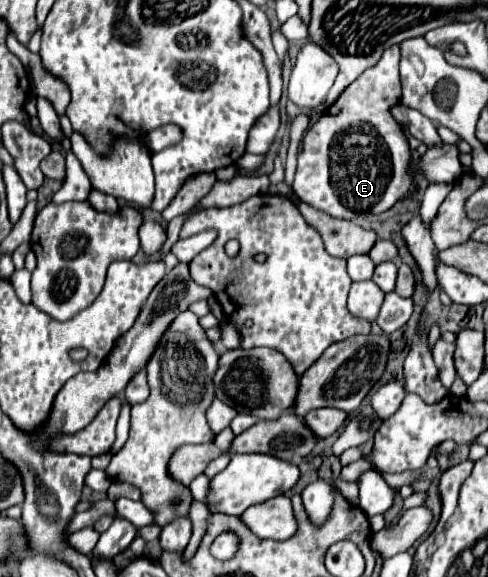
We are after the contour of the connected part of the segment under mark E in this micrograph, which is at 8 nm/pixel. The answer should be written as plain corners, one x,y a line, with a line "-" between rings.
399,45
389,47
383,53
381,61
375,67
367,69
355,83
351,83
349,89
345,89
345,93
341,93
341,97
335,101
335,105
329,107
329,111
325,111
321,119
307,129
303,137
303,151
297,157
297,173
293,181
293,191
299,201
305,201
311,207
339,219
353,219
355,215
385,211
397,201
413,197
417,193
419,183
415,181
411,169
413,153
401,125
391,115
391,107
401,99
399,61

